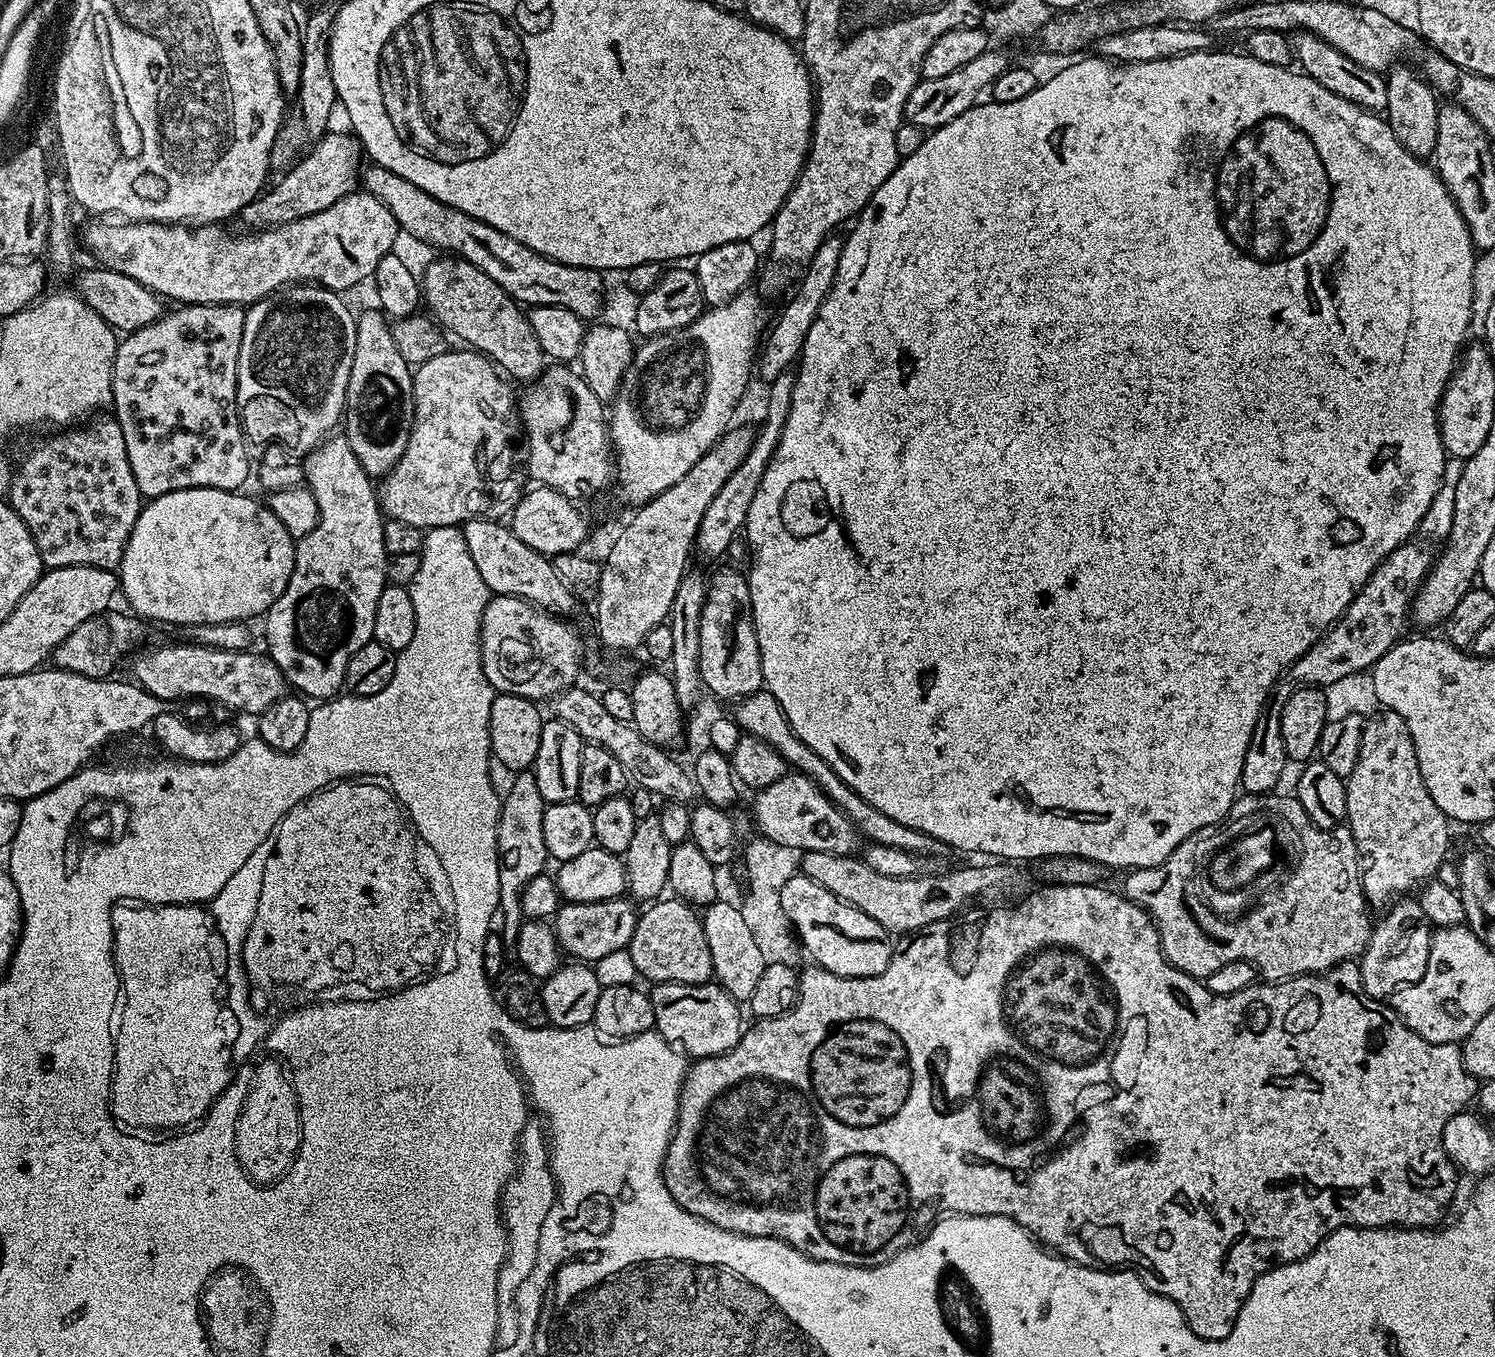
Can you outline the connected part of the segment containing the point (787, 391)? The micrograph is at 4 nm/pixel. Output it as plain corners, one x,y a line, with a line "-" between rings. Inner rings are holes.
791,371
778,374
778,378
767,385
768,401
764,404
764,425
755,429
750,454
742,462
742,466
738,466
738,470
734,470
734,474
726,478
726,486
722,486
722,490
714,494
714,502
710,502
706,514
702,514
702,524
698,526
694,548
706,559
712,560
715,556
722,555
735,542
736,535
741,535
750,514
750,502
754,502
754,494
758,494
758,482
762,482
762,474
766,474
766,466
770,466
770,458
782,438
795,385
796,378

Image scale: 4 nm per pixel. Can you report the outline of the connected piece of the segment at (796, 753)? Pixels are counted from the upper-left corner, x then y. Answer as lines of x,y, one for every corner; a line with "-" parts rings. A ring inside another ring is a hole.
761,690
745,696
735,705
735,708
734,719
739,724
741,733
762,738
762,742
774,746
774,750
778,750
778,754
782,754
789,769
801,772
803,776
809,776
828,795
830,802
834,802
834,806
838,806
838,810
842,810
842,814
846,814
846,818
850,818
857,833
867,837
867,841
882,846
894,846
897,850
906,850
919,856
941,858
940,856
949,855
948,845
943,844
938,838
934,838
922,830
902,826
902,822
890,818
890,814
882,814
882,810
870,806
870,802
866,802
866,798
862,798
849,784
842,782
840,775
821,756
814,754
814,750
810,750
810,746
806,746
806,742
802,742
802,738
798,738
798,734
794,734
778,698
774,698
772,692

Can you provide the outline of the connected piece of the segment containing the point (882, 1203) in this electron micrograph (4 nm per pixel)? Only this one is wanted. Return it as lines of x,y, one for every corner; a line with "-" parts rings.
1054,884
1054,885
1051,885
1051,886
1040,886
1040,887
1044,887
1044,888
1040,888
1040,889
1038,889
1038,890
1037,890
1037,892
1032,892
1032,893
1030,893
1030,894
1029,894
1029,896
1028,896
1028,897
1026,897
1026,898
1025,898
1025,900
1024,900
1024,901
1022,901
1022,902
1021,902
1021,904
1016,904
1016,905
1014,905
1014,906
1013,906
1013,908
992,908
992,909
990,909
990,910
989,910
989,912
984,912
984,913
980,913
980,912
972,912
972,911
973,911
973,910
968,910
968,911
965,911
965,912
964,912
964,913
963,913
963,915
961,915
961,916
960,916
960,917
959,917
959,918
956,918
956,919
953,919
953,920
943,920
943,921
942,921
942,922
934,922
934,923
933,923
933,924
931,924
931,925
930,925
930,926
926,926
926,927
925,927
925,928
924,928
924,929
923,929
923,930
921,930
921,931
919,931
919,932
917,932
917,933
915,933
915,935
913,935
913,936
912,936
912,937
911,937
911,939
909,939
909,940
912,940
912,941
910,941
910,942
909,942
909,944
908,944
908,945
906,945
906,946
905,946
905,948
904,948
904,949
902,949
902,950
901,950
901,952
900,952
900,949
899,949
899,950
896,950
896,951
893,951
893,953
892,953
892,960
891,960
891,961
890,961
890,963
888,963
888,965
887,965
887,966
886,966
886,970
882,970
882,974
874,974
874,975
873,975
873,976
839,976
839,975
838,975
838,974
834,974
834,973
833,973
833,972
831,972
831,971
830,971
830,970
826,970
826,969
825,969
825,968
822,968
822,967
819,967
819,966
811,966
811,967
812,967
812,968
808,968
808,969
806,969
806,970
805,970
805,972
803,972
803,971
801,971
801,972
800,972
800,973
799,973
799,978
800,978
800,997
799,997
799,998
797,998
797,999
796,999
796,1005
794,1005
794,1006
793,1006
793,1008
792,1008
792,1009
790,1009
790,1010
789,1010
789,1012
788,1012
788,1013
786,1013
786,1014
785,1014
785,1015
784,1015
784,1052
782,1052
782,1046
780,1046
780,1040
774,1040
774,1048
772,1048
772,1052
768,1052
768,1020
756,1020
756,1021
755,1021
755,1023
753,1023
753,1024
752,1024
752,1025
751,1025
751,1027
752,1027
752,1028
753,1028
753,1030
754,1030
754,1044
760,1044
760,1052
752,1052
752,1060
744,1060
744,1052
736,1052
736,1051
734,1051
734,1050
733,1050
733,1048
731,1048
731,1049
730,1049
730,1050
729,1050
729,1051
728,1051
728,1052
724,1052
724,1053
722,1053
722,1054
721,1054
721,1056
705,1056
705,1057
703,1057
703,1058
700,1058
700,1059
697,1059
697,1060
696,1060
696,1061
695,1061
695,1063
693,1063
693,1064
692,1064
692,1065
691,1065
691,1067
689,1067
689,1069
688,1069
688,1071
687,1071
687,1072
685,1072
685,1074
684,1074
684,1085
683,1085
683,1086
682,1086
682,1090
681,1090
681,1091
680,1091
680,1101
679,1101
679,1102
678,1102
678,1114
677,1114
677,1115
676,1115
676,1128
675,1128
675,1129
674,1129
674,1130
673,1130
673,1132
672,1132
672,1137
671,1137
671,1138
670,1138
670,1142
669,1142
669,1143
668,1143
668,1149
667,1149
667,1150
666,1150
666,1158
665,1158
665,1159
664,1159
664,1181
665,1181
665,1182
666,1182
666,1186
667,1186
667,1187
668,1187
668,1194
669,1194
669,1197
670,1197
670,1200
671,1200
671,1203
672,1203
672,1204
673,1204
673,1205
675,1205
675,1207
676,1207
676,1208
677,1208
677,1209
679,1209
679,1208
685,1208
685,1210
686,1210
686,1211
688,1211
688,1213
690,1213
690,1214
694,1214
694,1215
695,1215
695,1216
697,1216
697,1217
698,1217
698,1218
702,1218
702,1219
703,1219
703,1220
704,1220
704,1223
705,1223
705,1224
715,1224
715,1223
717,1223
717,1224
719,1224
719,1225
721,1225
721,1226
723,1226
723,1227
724,1227
724,1228
725,1228
725,1230
727,1230
727,1231
728,1231
728,1232
737,1232
737,1233
738,1233
738,1234
742,1234
742,1235
743,1235
743,1236
747,1236
747,1237
749,1237
749,1238
752,1238
752,1237
755,1237
755,1236
754,1236
754,1234
755,1234
755,1232
756,1232
756,1224
776,1224
776,1225
774,1225
774,1226
773,1226
773,1228
770,1228
770,1234
771,1234
771,1236
773,1236
773,1237
774,1237
774,1239
775,1239
775,1240
784,1240
784,1241
786,1241
786,1242
787,1242
787,1244
788,1244
788,1245
790,1245
790,1247
792,1247
792,1248
796,1248
796,1249
798,1249
798,1250
799,1250
799,1251
800,1251
800,1252
801,1252
801,1254
803,1254
803,1256
809,1256
809,1258
810,1258
810,1259
811,1259
811,1260
818,1260
818,1261
820,1261
820,1262
822,1262
822,1263
831,1263
831,1264
834,1264
834,1180
832,1180
832,1172
840,1172
840,1180
838,1180
838,1264
851,1264
851,1265
853,1265
853,1266
871,1266
871,1265
874,1265
874,1264
883,1264
883,1263
884,1263
884,1262
885,1262
885,1260
886,1260
886,1258
891,1258
891,1257
894,1257
894,1256
896,1256
896,1255
897,1255
897,1254
898,1254
898,1253
899,1253
899,1252
901,1252
901,1250
902,1250
902,1249
900,1249
900,1247
899,1247
899,1246
898,1246
898,1245
897,1245
897,1244
888,1244
888,1236
896,1236
896,1228
904,1228
904,1220
920,1220
920,1228
921,1228
921,1230
924,1230
924,1229
927,1229
927,1228
928,1228
928,1227
929,1227
929,1225
931,1225
931,1224
932,1224
932,1223
933,1223
933,1221
935,1221
935,1220
936,1220
936,1219
937,1219
937,1217
939,1217
939,1216
940,1216
940,1215
941,1215
941,1214
959,1214
959,1215
961,1215
961,1216
1011,1216
1011,1217
1012,1217
1012,1220
1013,1220
1013,1222
1015,1222
1015,1224
1021,1224
1021,1225
1023,1225
1023,1227
1024,1227
1024,1228
1025,1228
1025,1229
1026,1229
1026,1230
1027,1230
1027,1232
1031,1232
1031,1233
1033,1233
1033,1234
1034,1234
1034,1235
1035,1235
1035,1237
1036,1237
1036,1239
1037,1239
1037,1241
1039,1241
1039,1243
1040,1243
1040,1244
1041,1244
1041,1245
1043,1245
1043,1247
1045,1247
1045,1248
1047,1248
1047,1249
1049,1249
1049,1250
1058,1250
1058,1252
1059,1252
1059,1255
1061,1255
1061,1256
1063,1256
1063,1257
1064,1257
1064,1259
1065,1259
1065,1260
1071,1260
1071,1261
1072,1261
1072,1263
1073,1263
1073,1264
1086,1264
1086,1265
1089,1265
1089,1266
1099,1266
1099,1267
1100,1267
1100,1268
1101,1268
1101,1269
1104,1269
1104,1270
1127,1270
1127,1271
1129,1271
1129,1272
1131,1272
1131,1273
1133,1273
1133,1274
1134,1274
1134,1276
1135,1276
1135,1279
1137,1279
1137,1280
1139,1280
1139,1281
1140,1281
1140,1283
1141,1283
1141,1285
1143,1285
1143,1287
1145,1287
1145,1288
1147,1288
1147,1289
1148,1289
1148,1291
1149,1291
1149,1293
1152,1293
1152,1294
1155,1294
1155,1295
1158,1295
1158,1296
1165,1296
1165,1297
1166,1297
1166,1298
1170,1298
1170,1299
1171,1299
1171,1300
1172,1300
1172,1303
1173,1303
1173,1304
1177,1304
1177,1306
1178,1306
1178,1307
1180,1307
1180,1313
1182,1313
1182,1314
1183,1314
1183,1316
1184,1316
1184,1317
1185,1317
1185,1318
1186,1318
1186,1322
1187,1322
1187,1323
1188,1323
1188,1328
1189,1328
1189,1329
1190,1329
1190,1330
1194,1330
1194,1334
1195,1334
1195,1335
1196,1335
1196,1336
1197,1336
1197,1337
1198,1337
1198,1338
1202,1338
1202,1339
1203,1339
1203,1340
1225,1340
1225,1338
1227,1338
1227,1337
1228,1337
1228,1335
1229,1335
1229,1334
1230,1334
1230,1330
1231,1330
1231,1329
1232,1329
1232,1328
1234,1328
1234,1327
1235,1327
1235,1326
1236,1326
1236,1319
1237,1319
1237,1318
1238,1318
1238,1314
1239,1314
1239,1313
1240,1313
1240,1311
1241,1311
1241,1310
1242,1310
1242,1306
1243,1306
1243,1305
1244,1305
1244,1300
1245,1300
1245,1298
1247,1298
1247,1296
1248,1296
1248,1295
1249,1295
1249,1294
1250,1294
1250,1290
1251,1290
1251,1289
1252,1289
1252,1287
1253,1287
1253,1286
1254,1286
1254,1282
1255,1282
1255,1281
1256,1281
1256,1277
1257,1277
1257,1276
1259,1276
1259,1275
1260,1275
1260,1273
1261,1273
1261,1272
1269,1272
1269,1271
1270,1271
1270,1270
1271,1270
1271,1269
1272,1269
1272,1268
1277,1268
1277,1266
1278,1266
1278,1265
1279,1265
1279,1264
1289,1264
1289,1263
1290,1263
1290,1262
1294,1262
1294,1261
1295,1261
1295,1260
1301,1260
1301,1258
1302,1258
1302,1257
1304,1257
1304,1256
1305,1256
1305,1255
1306,1255
1306,1254
1310,1254
1310,1253
1311,1253
1311,1252
1313,1252
1313,1251
1314,1251
1314,1250
1315,1250
1315,1248
1317,1248
1317,1246
1318,1246
1318,1245
1320,1245
1320,1244
1321,1244
1321,1243
1322,1243
1322,1241
1323,1241
1323,1240
1324,1240
1324,1239
1326,1239
1326,1237
1327,1237
1327,1236
1328,1236
1328,1235
1330,1235
1330,1234
1331,1234
1331,1233
1332,1233
1332,1232
1333,1232
1333,1231
1334,1231
1334,1230
1338,1230
1338,1229
1339,1229
1339,1228
1426,1228
1426,1227
1429,1227
1429,1226
1436,1226
1436,1225
1439,1225
1439,1224
1440,1224
1440,1223
1441,1223
1441,1221
1443,1221
1443,1220
1444,1220
1444,1219
1445,1219
1445,1217
1444,1217
1444,1218
1443,1218
1443,1216
1444,1216
1444,1215
1446,1215
1446,1214
1447,1214
1447,1212
1448,1212
1448,1207
1450,1207
1450,1206
1451,1206
1451,1204
1452,1204
1452,1199
1454,1199
1454,1198
1455,1198
1455,1196
1456,1196
1456,1176
1457,1176
1457,1177
1458,1177
1458,1169
1457,1169
1457,1167
1456,1167
1456,1165
1455,1165
1455,1164
1453,1164
1453,1163
1452,1163
1452,1160
1451,1160
1451,1158
1450,1158
1450,1157
1449,1157
1449,1156
1448,1156
1448,1155
1447,1155
1447,1154
1446,1154
1446,1150
1445,1150
1445,1149
1444,1149
1444,1143
1443,1143
1443,1142
1442,1142
1442,1130
1443,1130
1443,1129
1444,1129
1444,1127
1445,1127
1445,1126
1446,1126
1446,1122
1450,1122
1450,1118
1454,1118
1454,1114
1458,1114
1458,1113
1459,1113
1459,1112
1462,1112
1462,1111
1465,1111
1465,1109
1467,1109
1467,1108
1468,1108
1468,1107
1469,1107
1469,1105
1471,1105
1471,1104
1472,1104
1472,1103
1473,1103
1473,1101
1475,1101
1475,1098
1476,1098
1476,1093
1477,1093
1477,1091
1478,1091
1478,1081
1477,1081
1477,1079
1476,1079
1476,1077
1474,1077
1474,1076
1471,1076
1471,1074
1469,1074
1469,1072
1468,1072
1468,1071
1467,1071
1467,1070
1466,1070
1466,1066
1465,1066
1465,1065
1464,1065
1464,1054
1463,1054
1463,1051
1462,1051
1462,1048
1461,1048
1461,1045
1460,1045
1460,1044
1459,1044
1459,1043
1456,1043
1456,1042
1437,1042
1437,1041
1435,1041
1435,1040
1427,1040
1427,1039
1426,1039
1426,1038
1422,1038
1422,1037
1421,1037
1421,1036
1420,1036
1420,1034
1419,1034
1419,1032
1415,1032
1415,1031
1414,1031
1414,1030
1410,1030
1410,1029
1409,1029
1409,1028
1408,1028
1408,1027
1407,1027
1407,1026
1406,1026
1406,1025
1404,1025
1404,1021
1403,1021
1403,1019
1402,1019
1402,1017
1401,1017
1401,1016
1399,1016
1399,1015
1398,1015
1398,1014
1397,1014
1397,1012
1396,1012
1396,1011
1395,1011
1395,1010
1394,1010
1394,1009
1393,1009
1393,1008
1391,1008
1391,1006
1389,1006
1389,1005
1388,1005
1388,1004
1387,1004
1387,1003
1385,1003
1385,1001
1382,1001
1382,1000
1375,1000
1375,999
1374,999
1374,998
1370,998
1370,994
1366,994
1366,990
1365,990
1365,989
1364,989
1364,987
1363,987
1363,986
1362,986
1362,982
1361,982
1361,981
1360,981
1360,965
1359,965
1359,963
1357,963
1357,961
1356,961
1356,960
1343,960
1343,961
1342,961
1342,963
1341,963
1341,964
1336,964
1336,965
1335,965
1335,966
1333,966
1333,968
1331,968
1331,969
1330,969
1330,971
1328,971
1328,972
1322,972
1322,973
1319,973
1319,974
1317,974
1317,975
1315,975
1315,976
1294,976
1294,977
1292,977
1292,979
1290,979
1290,980
1281,980
1281,981
1279,981
1279,982
1255,982
1255,983
1252,983
1252,984
1251,984
1251,985
1249,985
1249,987
1248,987
1248,988
1244,988
1244,989
1242,989
1242,990
1238,990
1238,991
1237,991
1237,992
1236,992
1236,993
1232,993
1232,994
1226,994
1226,995
1225,995
1225,996
1223,996
1223,995
1222,995
1222,994
1216,994
1216,993
1212,993
1212,992
1211,992
1211,991
1210,991
1210,989
1208,989
1208,988
1207,988
1207,986
1206,986
1206,984
1205,984
1205,983
1204,983
1204,982
1201,982
1201,981
1200,981
1200,980
1199,980
1199,979
1197,979
1197,977
1194,977
1194,976
1191,976
1191,975
1190,975
1190,974
1186,974
1186,973
1185,973
1185,972
1183,972
1183,971
1182,971
1182,970
1178,970
1178,969
1177,969
1177,968
1175,968
1175,966
1173,966
1173,965
1172,965
1172,964
1170,964
1170,963
1168,963
1168,959
1167,959
1167,958
1165,958
1165,957
1164,957
1164,953
1163,953
1163,952
1161,952
1161,951
1160,951
1160,935
1159,935
1159,934
1158,934
1158,930
1157,930
1157,929
1156,929
1156,926
1155,926
1155,924
1153,924
1153,923
1152,923
1152,920
1151,920
1151,918
1150,918
1150,917
1149,917
1149,916
1148,916
1148,913
1147,913
1147,912
1145,912
1145,911
1144,911
1144,909
1143,909
1143,908
1140,908
1140,907
1138,907
1138,906
1137,906
1137,905
1136,905
1136,904
1135,904
1135,903
1134,903
1134,901
1133,901
1133,900
1127,900
1127,898
1125,898
1125,896
1124,896
1124,895
1123,895
1123,894
1121,894
1121,893
1120,893
1120,892
1119,892
1119,891
1116,891
1116,892
1111,892
1111,890
1110,890
1110,889
1108,889
1108,888
1104,888
1104,887
1105,887
1105,886
1101,886
1101,885
1100,885
1100,884

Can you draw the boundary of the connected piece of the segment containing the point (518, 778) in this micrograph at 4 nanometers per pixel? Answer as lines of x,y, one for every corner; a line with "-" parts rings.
525,770
515,773
511,777
512,785
508,793
503,793
500,802
500,821
496,827
496,841
498,842
498,890
500,891
500,907
498,920
504,923
502,937
505,945
515,945
518,930
524,925
525,915
522,910
522,890
526,890
528,883
538,878
550,864
550,857
546,850
546,838
542,838
542,814
545,802
542,790
538,790
536,773

